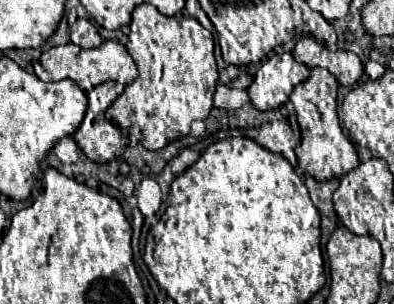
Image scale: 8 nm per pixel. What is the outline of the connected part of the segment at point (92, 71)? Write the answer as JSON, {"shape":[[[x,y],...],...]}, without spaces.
{"shape":[[[105,40],[99,48],[91,48],[91,50],[85,50],[71,42],[63,44],[63,46],[53,46],[53,48],[45,50],[41,57],[33,63],[33,69],[35,75],[44,82],[57,82],[63,78],[69,78],[85,92],[93,90],[95,86],[99,86],[107,80],[115,80],[119,84],[129,84],[137,78],[137,66],[135,66],[133,58],[125,50],[125,46],[121,46],[115,40]]]}

